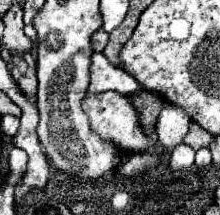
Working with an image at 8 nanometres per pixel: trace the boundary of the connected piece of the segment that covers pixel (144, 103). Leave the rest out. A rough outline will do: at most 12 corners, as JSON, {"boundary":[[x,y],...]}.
{"boundary":[[147,91],[133,93],[141,111],[141,127],[155,135],[155,121],[163,101]]}

